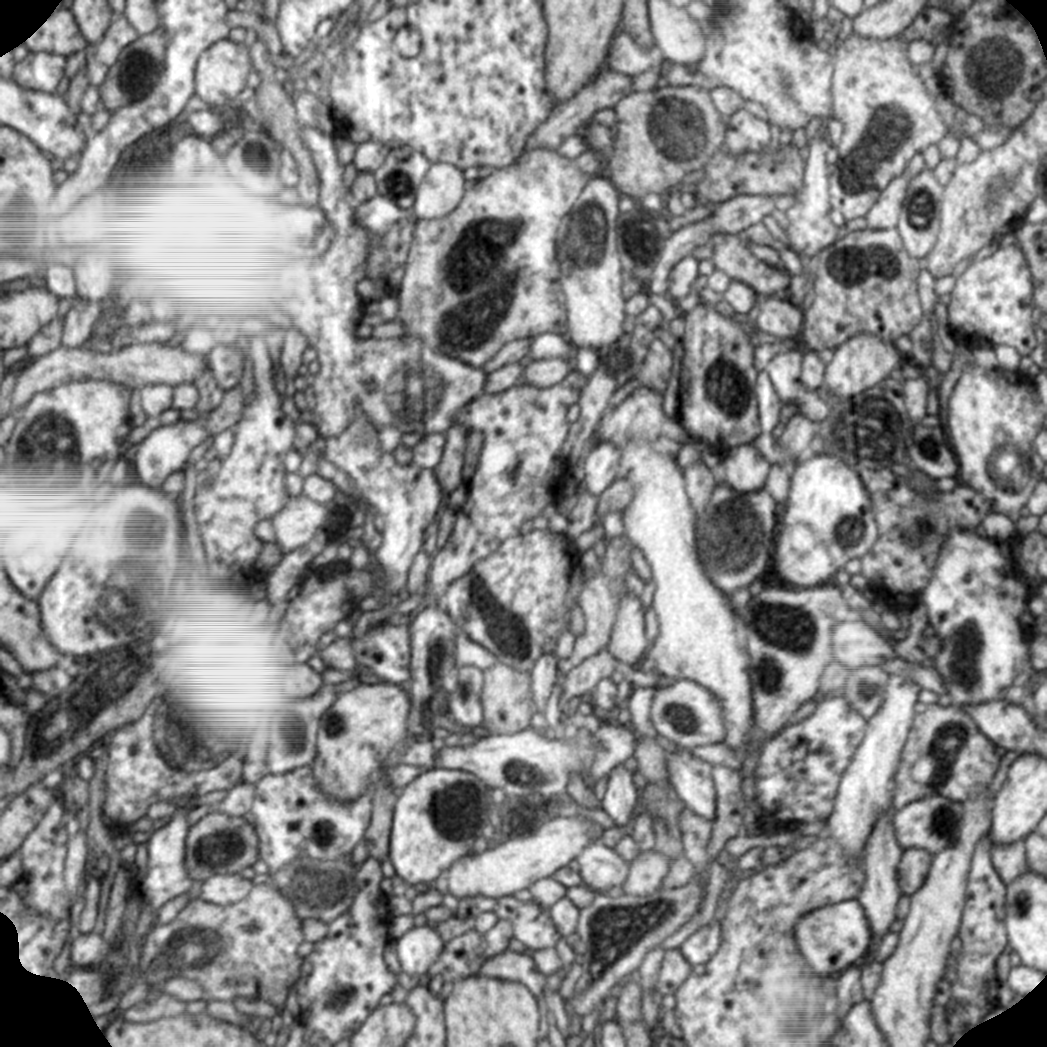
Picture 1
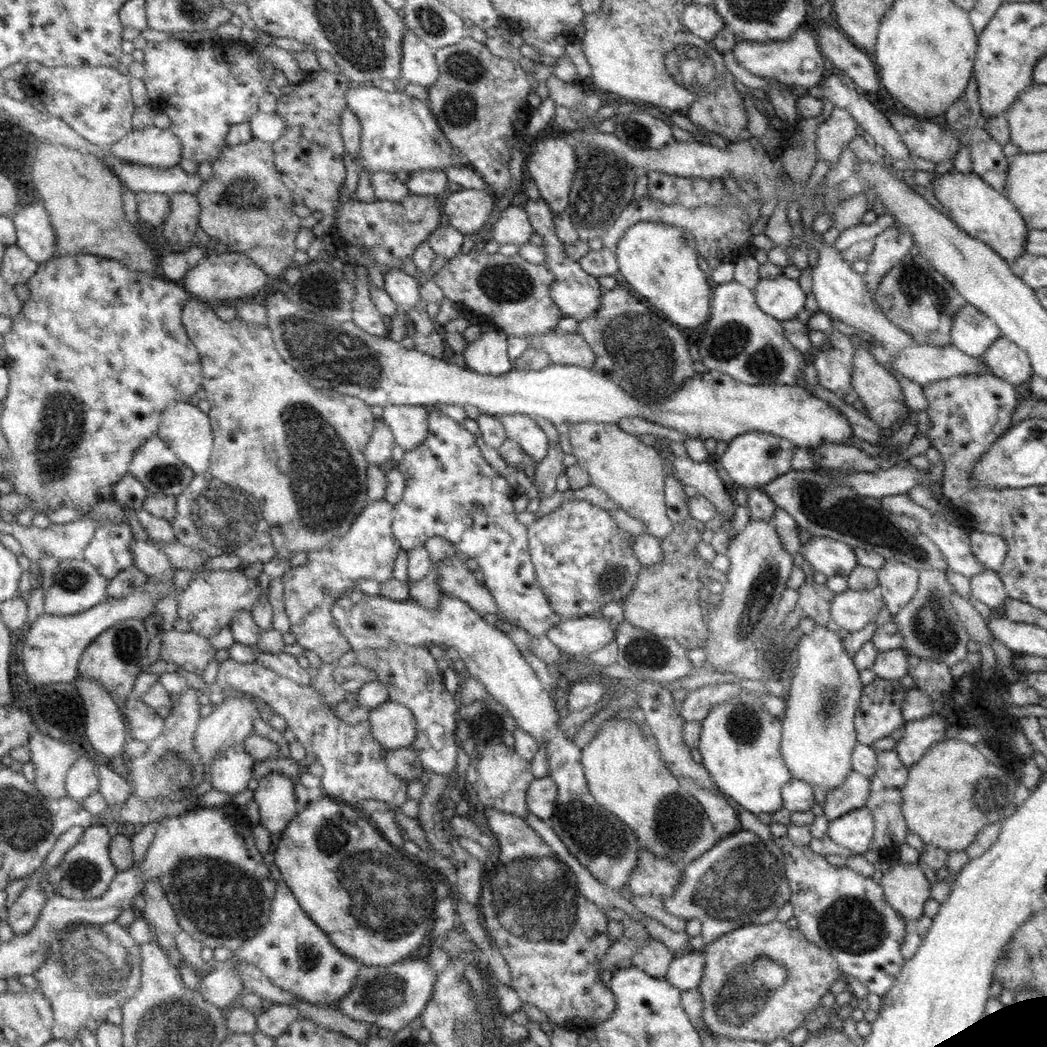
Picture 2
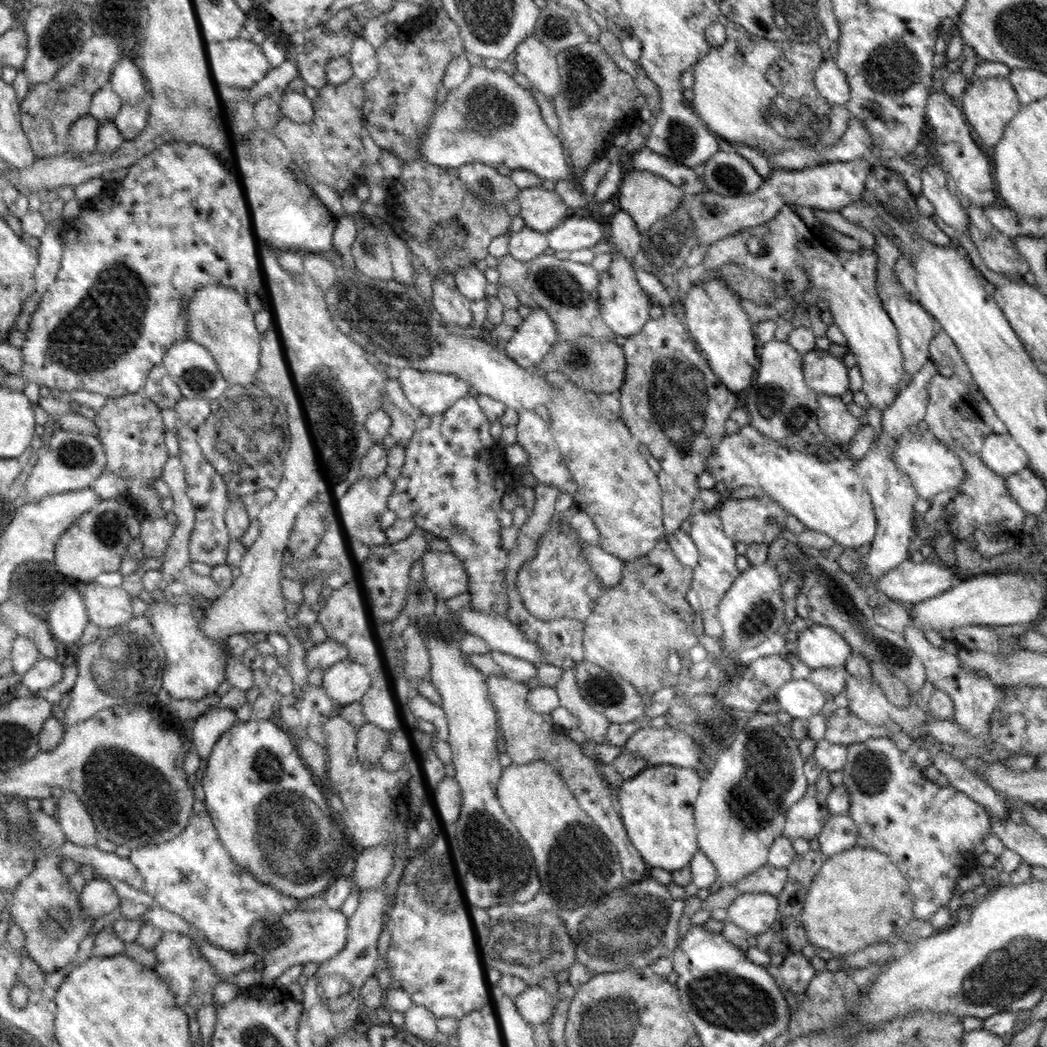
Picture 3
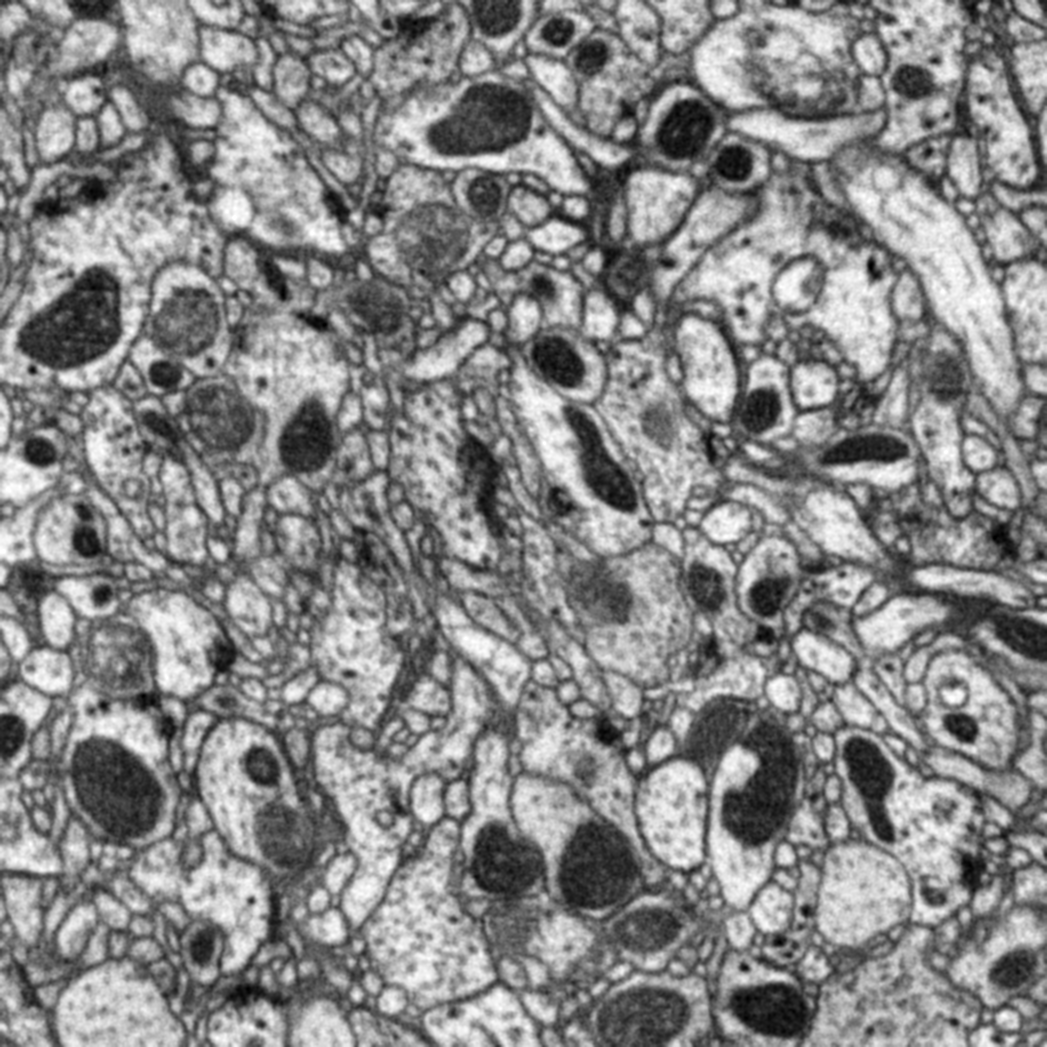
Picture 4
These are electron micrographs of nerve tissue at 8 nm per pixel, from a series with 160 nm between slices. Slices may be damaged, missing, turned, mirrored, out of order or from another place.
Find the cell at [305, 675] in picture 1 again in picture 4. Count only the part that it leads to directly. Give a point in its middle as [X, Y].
[456, 798]

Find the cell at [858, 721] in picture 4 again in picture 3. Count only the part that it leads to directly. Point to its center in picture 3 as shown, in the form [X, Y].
[866, 701]

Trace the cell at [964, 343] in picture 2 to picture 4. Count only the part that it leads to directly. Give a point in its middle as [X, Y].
[978, 455]

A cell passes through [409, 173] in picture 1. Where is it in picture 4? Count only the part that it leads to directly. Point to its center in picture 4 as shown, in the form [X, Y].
[161, 375]

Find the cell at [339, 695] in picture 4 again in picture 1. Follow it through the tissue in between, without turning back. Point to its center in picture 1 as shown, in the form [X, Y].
[296, 525]

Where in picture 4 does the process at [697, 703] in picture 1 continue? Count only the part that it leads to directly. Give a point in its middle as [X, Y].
[726, 523]

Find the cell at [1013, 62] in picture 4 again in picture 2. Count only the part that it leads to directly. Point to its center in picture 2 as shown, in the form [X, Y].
[859, 6]

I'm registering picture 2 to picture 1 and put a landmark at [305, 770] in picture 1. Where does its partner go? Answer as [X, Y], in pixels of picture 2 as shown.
[630, 836]

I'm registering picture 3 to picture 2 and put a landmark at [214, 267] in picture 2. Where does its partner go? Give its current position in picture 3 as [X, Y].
[282, 197]

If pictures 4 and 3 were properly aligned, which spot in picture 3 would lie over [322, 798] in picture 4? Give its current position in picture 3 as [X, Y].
[333, 793]

